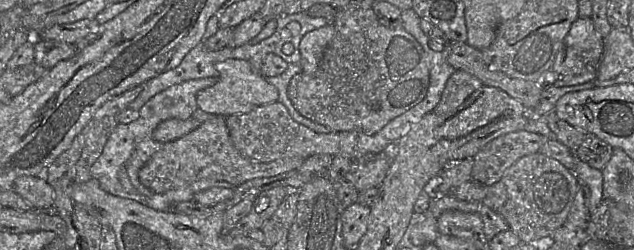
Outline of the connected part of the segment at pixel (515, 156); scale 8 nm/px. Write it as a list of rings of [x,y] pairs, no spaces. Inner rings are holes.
[[[520,130],[501,135],[473,156],[471,179],[491,186],[520,158],[540,152],[547,138]]]

